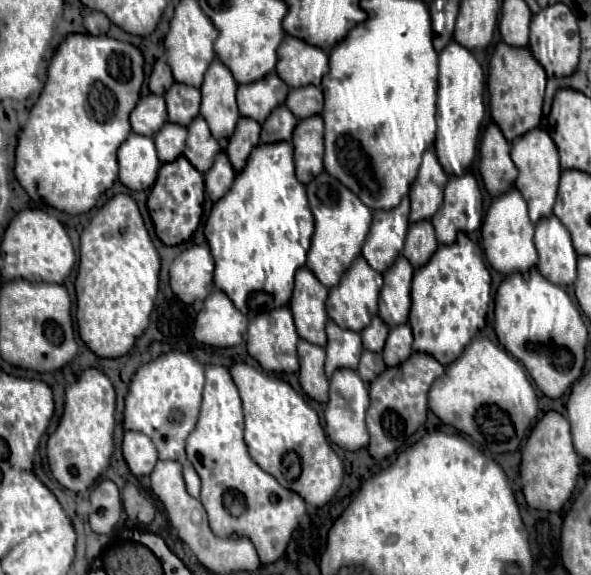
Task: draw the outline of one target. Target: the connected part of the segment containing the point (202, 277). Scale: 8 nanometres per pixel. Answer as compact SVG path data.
M190 246L170 264L170 286L182 302L192 304L212 292L212 272L214 260L210 248Z

